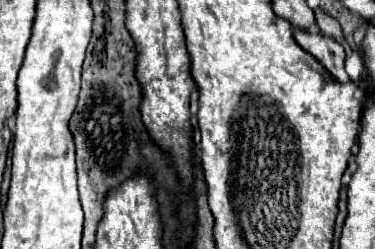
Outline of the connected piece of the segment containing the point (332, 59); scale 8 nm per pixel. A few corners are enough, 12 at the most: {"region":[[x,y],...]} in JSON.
{"region":[[316,29],[294,31],[304,51],[314,55],[342,83],[344,47]]}

